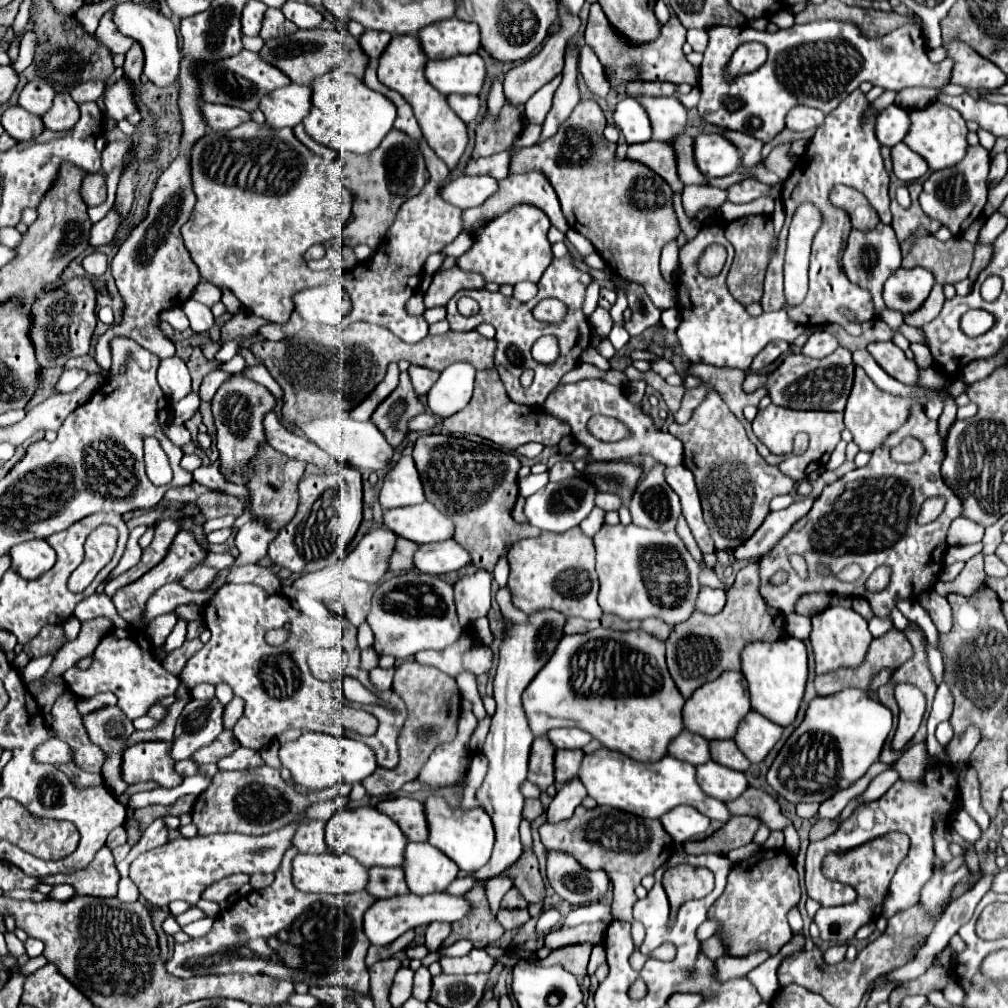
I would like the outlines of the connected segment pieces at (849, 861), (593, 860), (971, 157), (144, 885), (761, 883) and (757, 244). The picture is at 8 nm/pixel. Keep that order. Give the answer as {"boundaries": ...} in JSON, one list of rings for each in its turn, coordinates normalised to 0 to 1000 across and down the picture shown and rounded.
{"boundaries":[[[[881,826],[877,830],[871,830],[869,834],[861,834],[849,842],[843,842],[837,846],[837,850],[819,850],[817,864],[823,872],[841,876],[849,882],[851,890],[847,896],[837,900],[823,900],[823,902],[812,902],[808,908],[808,916],[813,922],[813,932],[825,934],[825,936],[837,936],[841,932],[847,932],[849,924],[865,914],[869,914],[875,908],[875,894],[883,882],[883,874],[893,858],[893,854],[899,850],[901,842],[901,828],[897,826]]],[[[573,799],[569,809],[556,816],[540,816],[536,832],[542,842],[554,842],[569,848],[581,862],[599,862],[609,876],[607,908],[613,914],[627,914],[627,900],[631,896],[629,882],[637,868],[651,864],[667,848],[667,832],[651,813],[637,813],[609,801],[581,803]]],[[[974,144],[960,146],[958,156],[948,166],[927,170],[917,180],[917,189],[913,191],[915,209],[921,215],[931,217],[946,233],[954,233],[954,229],[974,213],[978,195],[980,195],[980,182],[978,182],[980,170],[982,170],[982,152]]],[[[335,793],[321,795],[317,799],[310,799],[302,813],[290,818],[284,818],[282,822],[276,822],[266,828],[240,828],[240,826],[218,826],[218,828],[194,828],[190,832],[175,830],[167,834],[161,840],[155,840],[147,846],[141,846],[129,860],[129,872],[139,882],[139,888],[151,898],[151,900],[167,900],[171,894],[185,894],[190,900],[200,892],[200,886],[210,876],[232,868],[232,866],[274,866],[278,860],[278,854],[282,850],[282,844],[290,840],[290,830],[294,826],[294,820],[302,818],[302,814],[319,813],[325,814],[341,797]]],[[[758,842],[730,858],[730,862],[722,870],[720,884],[704,900],[702,910],[716,914],[716,922],[712,926],[718,930],[722,947],[736,949],[742,945],[750,945],[754,941],[760,941],[764,947],[770,947],[786,932],[786,924],[782,918],[782,904],[792,896],[794,896],[794,876],[792,876],[792,866],[788,862],[788,854],[776,842],[772,844]]],[[[744,213],[744,215],[736,215],[736,217],[730,217],[720,223],[720,237],[730,247],[730,255],[728,255],[728,261],[724,267],[724,291],[736,303],[754,299],[754,295],[756,295],[756,281],[758,281],[762,257],[764,257],[766,235],[768,235],[768,227],[766,227],[764,213]]]]}

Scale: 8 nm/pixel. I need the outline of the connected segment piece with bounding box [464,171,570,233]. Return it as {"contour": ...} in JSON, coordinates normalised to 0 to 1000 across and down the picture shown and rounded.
{"contour":[[[528,170],[528,172],[518,172],[518,174],[508,174],[508,176],[498,178],[494,191],[490,191],[488,195],[484,195],[484,199],[480,199],[480,203],[474,203],[474,205],[470,205],[470,207],[462,207],[462,209],[460,209],[460,229],[464,229],[470,219],[474,219],[474,217],[478,217],[478,215],[490,217],[490,215],[494,215],[494,213],[506,209],[506,207],[512,205],[512,203],[530,203],[530,205],[538,207],[538,209],[544,213],[546,221],[548,221],[554,229],[562,231],[562,229],[565,227],[563,221],[562,221],[562,217],[560,217],[560,213],[558,213],[558,209],[556,209],[556,201],[554,201],[554,195],[552,195],[548,184],[544,182],[544,178],[542,178],[540,174],[536,174],[534,170]]]}

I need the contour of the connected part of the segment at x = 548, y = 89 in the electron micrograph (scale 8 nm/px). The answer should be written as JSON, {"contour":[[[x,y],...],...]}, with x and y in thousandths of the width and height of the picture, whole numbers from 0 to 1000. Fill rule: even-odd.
{"contour":[[[550,76],[544,84],[540,84],[538,88],[534,88],[534,92],[530,92],[521,102],[521,112],[525,120],[530,118],[530,110],[532,110],[532,112],[538,112],[538,114],[542,114],[542,112],[546,110],[546,106],[548,106],[548,96],[550,96],[556,80],[558,80],[558,76]]]}

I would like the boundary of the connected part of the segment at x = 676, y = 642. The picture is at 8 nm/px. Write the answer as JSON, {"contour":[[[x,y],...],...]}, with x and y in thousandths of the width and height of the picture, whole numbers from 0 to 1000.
{"contour":[[[744,559],[732,566],[728,582],[722,586],[720,602],[712,610],[698,610],[690,606],[683,616],[669,622],[667,630],[661,636],[661,656],[665,670],[675,688],[679,689],[679,693],[683,693],[698,678],[712,674],[718,666],[736,666],[734,648],[742,638],[748,636],[768,638],[776,634],[778,612],[776,610],[772,612],[772,608],[764,606],[760,596],[754,594],[752,582],[754,582],[752,559]]]}

